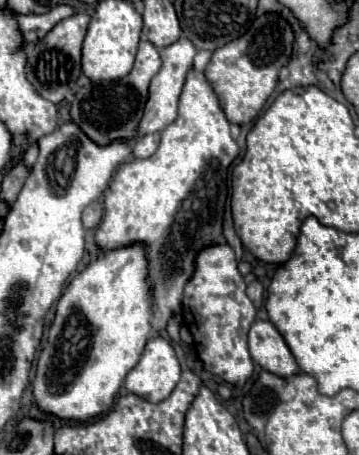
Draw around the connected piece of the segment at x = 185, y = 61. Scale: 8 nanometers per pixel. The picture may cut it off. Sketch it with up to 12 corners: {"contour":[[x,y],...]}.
{"contour":[[181,37],[161,49],[139,137],[177,117],[185,77],[197,55]]}

